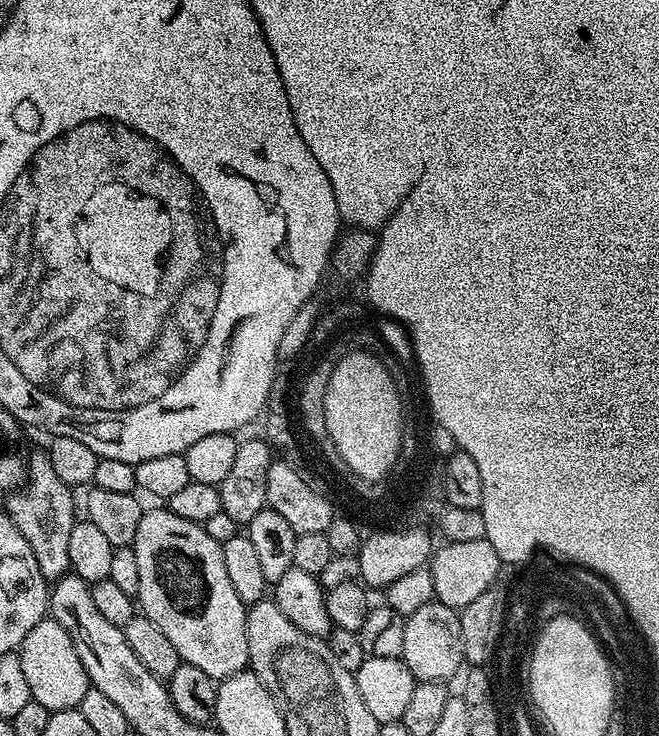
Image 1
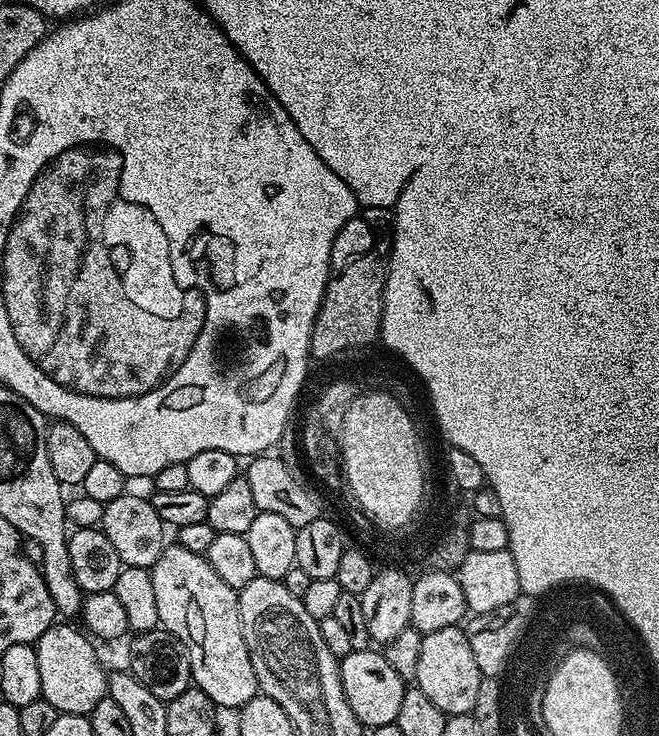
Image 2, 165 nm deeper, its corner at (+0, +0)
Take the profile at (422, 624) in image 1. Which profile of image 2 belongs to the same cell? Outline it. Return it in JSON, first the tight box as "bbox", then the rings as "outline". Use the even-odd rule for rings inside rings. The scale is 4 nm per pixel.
{"bbox":[414,626,482,717],"outline":[[[446,626],[446,630],[423,633],[422,651],[418,656],[418,670],[414,684],[422,690],[422,694],[426,694],[426,698],[430,698],[430,702],[434,702],[434,706],[438,706],[438,710],[442,710],[447,717],[469,715],[472,709],[481,703],[480,683],[482,677],[478,670],[478,662],[474,662],[474,650],[470,650],[468,633],[463,627]]]}

